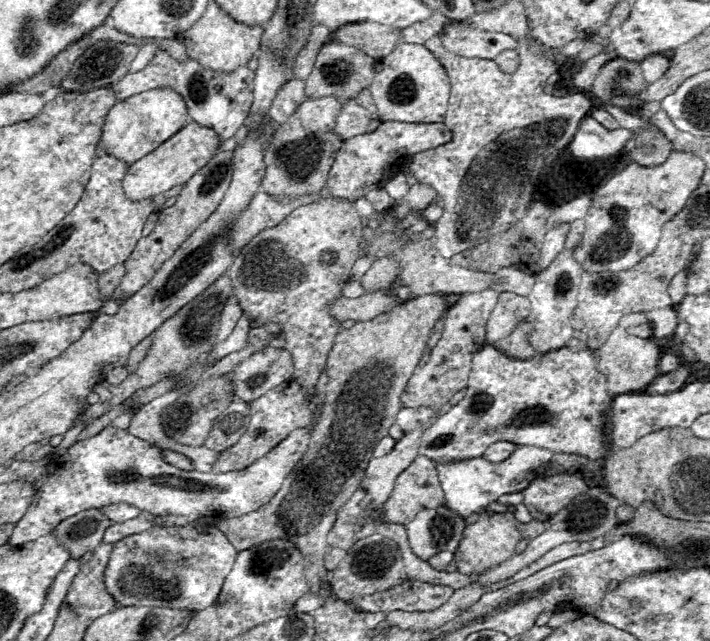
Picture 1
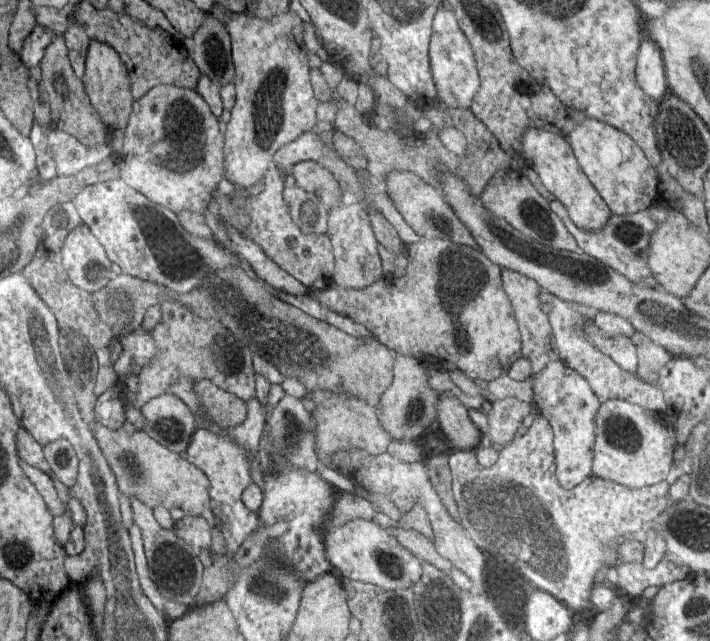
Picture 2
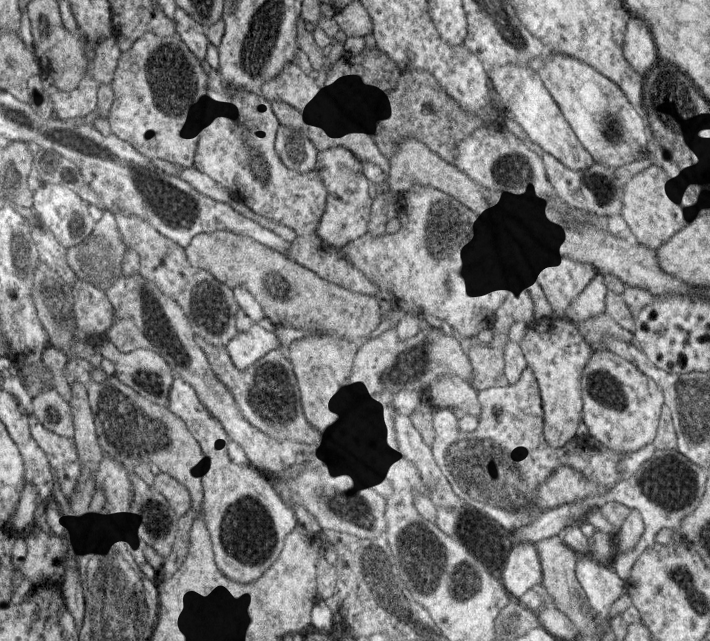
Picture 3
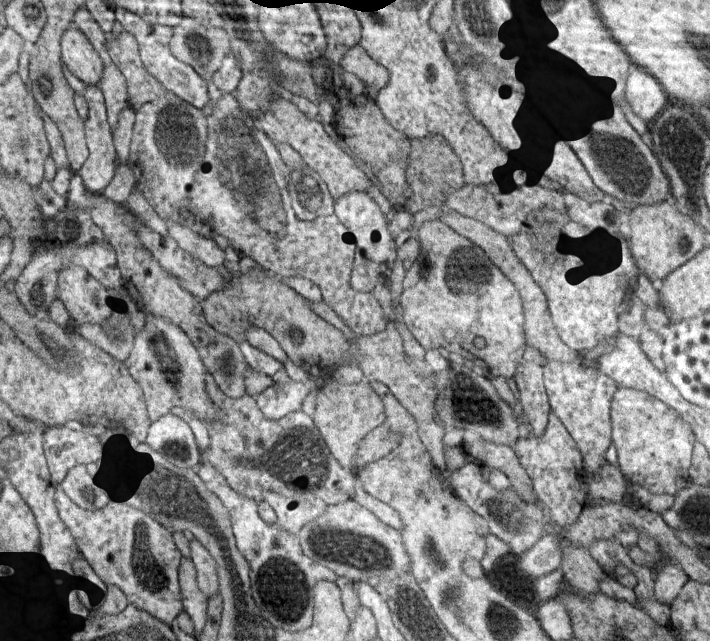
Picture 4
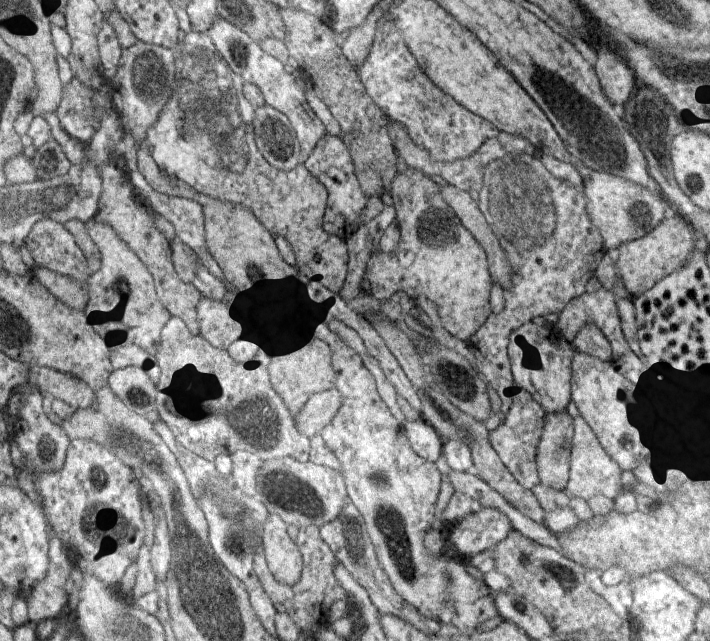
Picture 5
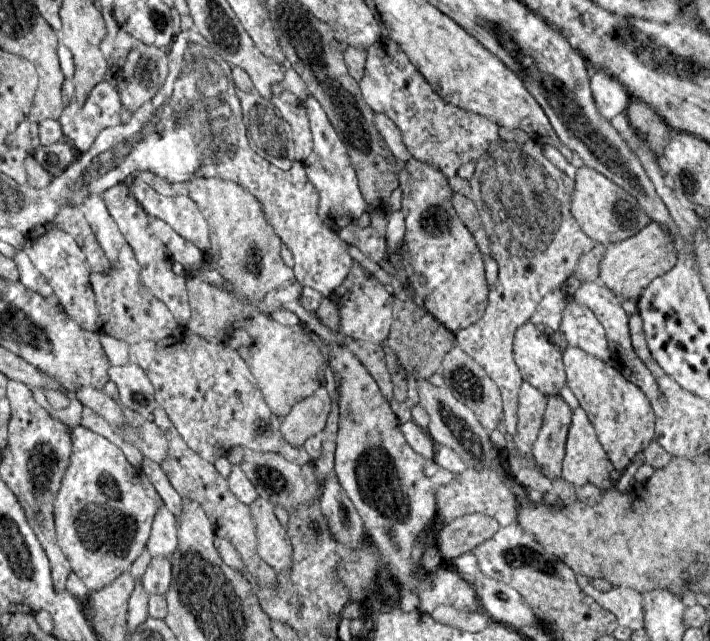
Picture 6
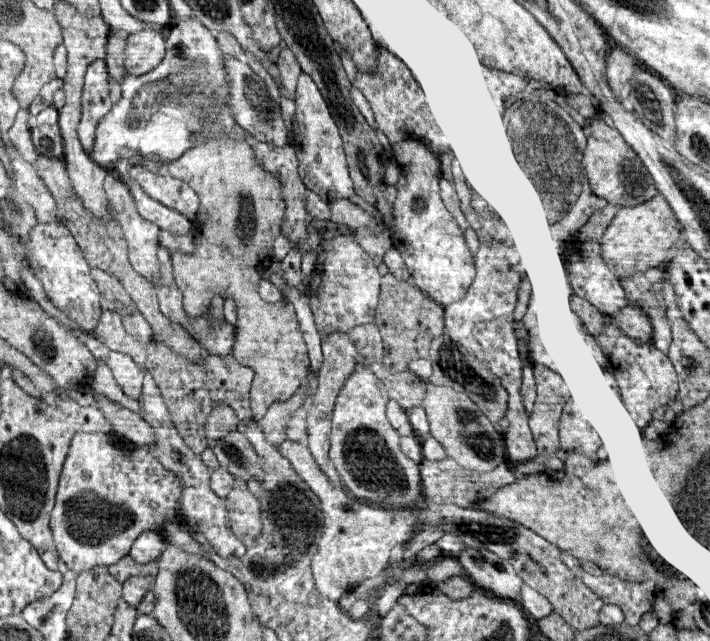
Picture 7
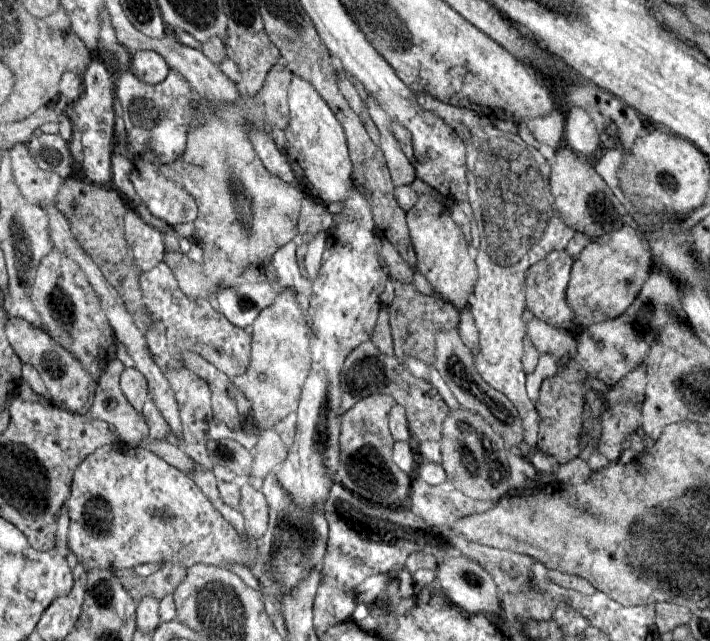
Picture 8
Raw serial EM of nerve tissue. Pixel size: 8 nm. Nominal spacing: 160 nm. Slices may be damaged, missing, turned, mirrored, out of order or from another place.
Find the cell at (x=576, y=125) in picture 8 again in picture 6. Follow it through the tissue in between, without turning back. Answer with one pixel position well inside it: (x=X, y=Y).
(x=612, y=99)

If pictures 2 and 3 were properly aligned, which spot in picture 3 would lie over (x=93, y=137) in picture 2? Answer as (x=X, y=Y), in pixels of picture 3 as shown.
(x=84, y=88)

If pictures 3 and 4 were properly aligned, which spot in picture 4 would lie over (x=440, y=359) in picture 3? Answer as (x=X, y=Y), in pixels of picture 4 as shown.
(x=470, y=406)

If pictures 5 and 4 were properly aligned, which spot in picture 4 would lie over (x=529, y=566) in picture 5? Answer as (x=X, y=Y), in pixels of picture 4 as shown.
(x=574, y=600)

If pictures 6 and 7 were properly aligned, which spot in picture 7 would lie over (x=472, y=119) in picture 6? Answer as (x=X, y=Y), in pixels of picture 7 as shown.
(x=505, y=78)

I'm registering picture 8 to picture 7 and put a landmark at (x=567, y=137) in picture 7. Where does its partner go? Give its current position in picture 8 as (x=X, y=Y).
(x=542, y=173)

